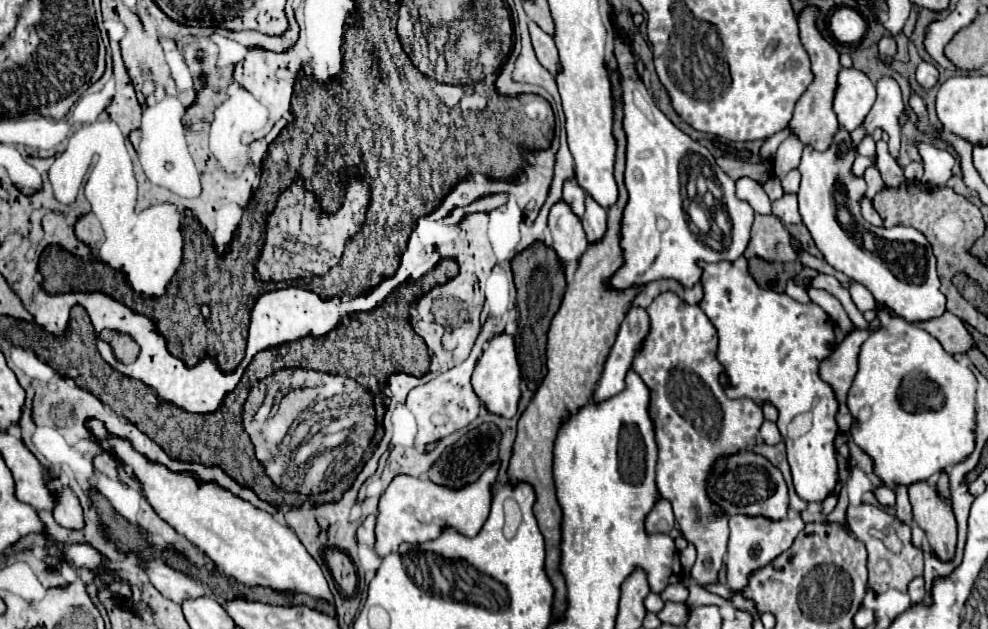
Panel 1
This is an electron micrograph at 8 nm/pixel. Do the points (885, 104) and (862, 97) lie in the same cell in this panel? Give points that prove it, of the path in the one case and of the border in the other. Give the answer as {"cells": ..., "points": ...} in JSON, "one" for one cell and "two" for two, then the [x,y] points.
{"cells":"two","points":[[849,131],[863,125],[864,118],[867,118],[868,112],[872,109],[877,96],[875,83]]}

